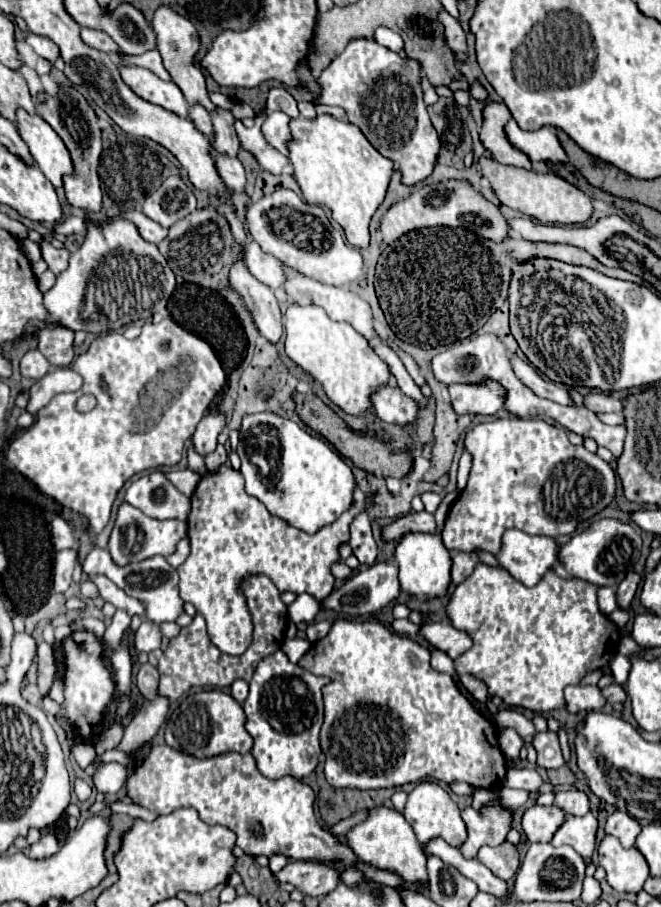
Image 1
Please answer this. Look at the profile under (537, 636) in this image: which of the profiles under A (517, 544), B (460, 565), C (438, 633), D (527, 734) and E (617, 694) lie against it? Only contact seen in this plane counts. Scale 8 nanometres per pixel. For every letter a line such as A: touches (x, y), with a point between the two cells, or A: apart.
A: touches (521, 581)
B: touches (470, 574)
C: touches (466, 633)
D: touches (512, 708)
E: apart

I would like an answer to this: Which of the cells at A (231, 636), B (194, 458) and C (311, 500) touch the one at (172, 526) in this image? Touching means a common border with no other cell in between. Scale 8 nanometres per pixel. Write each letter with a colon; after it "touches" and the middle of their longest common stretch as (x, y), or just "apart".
A: touches (187, 528)
B: apart
C: apart

